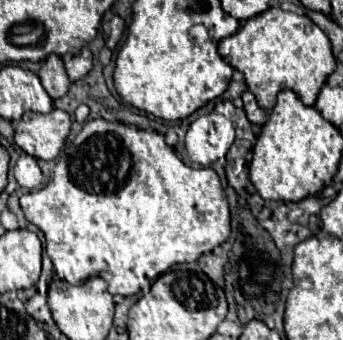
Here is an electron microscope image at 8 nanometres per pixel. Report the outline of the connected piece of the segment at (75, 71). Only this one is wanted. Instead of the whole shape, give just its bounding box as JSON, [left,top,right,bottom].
[65,47,93,81]

